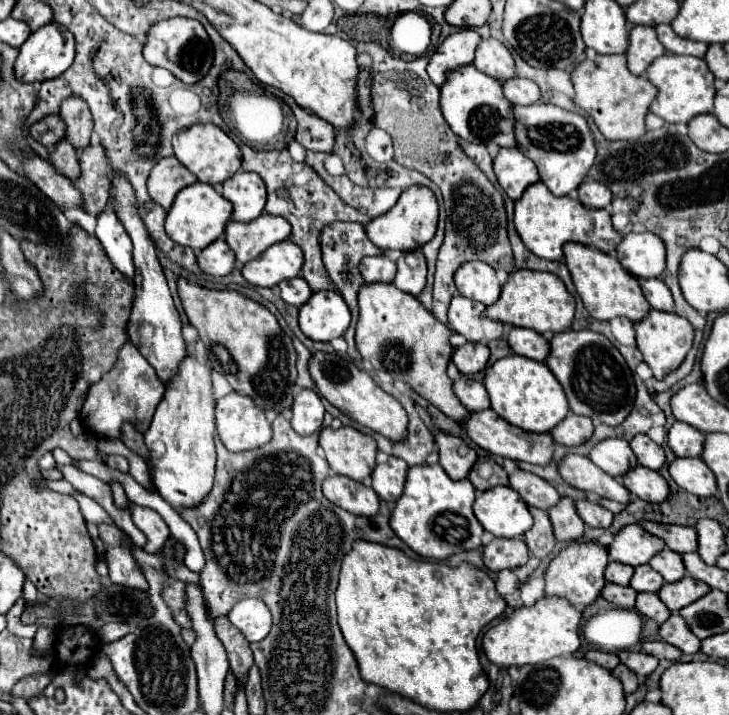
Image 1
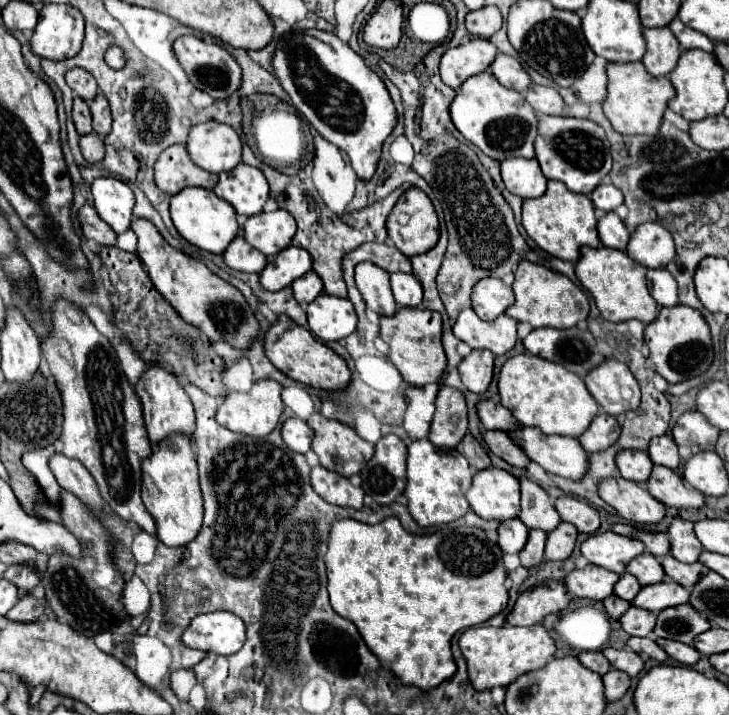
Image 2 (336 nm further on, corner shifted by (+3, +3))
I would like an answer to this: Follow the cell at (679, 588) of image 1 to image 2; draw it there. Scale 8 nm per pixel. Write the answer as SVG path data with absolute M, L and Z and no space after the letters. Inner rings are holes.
M669 580L669 582L643 586L641 592L635 596L635 600L631 604L657 614L657 612L661 612L669 606L679 606L679 604L689 602L687 596L691 596L691 590L687 590L681 584L675 584L675 582Z

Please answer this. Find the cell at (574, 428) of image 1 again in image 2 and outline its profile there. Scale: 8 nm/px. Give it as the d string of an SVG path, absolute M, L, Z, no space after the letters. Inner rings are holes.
M601 412L595 416L595 420L591 420L587 432L583 432L583 436L579 436L577 440L587 452L601 452L619 438L619 432L621 426L617 418Z

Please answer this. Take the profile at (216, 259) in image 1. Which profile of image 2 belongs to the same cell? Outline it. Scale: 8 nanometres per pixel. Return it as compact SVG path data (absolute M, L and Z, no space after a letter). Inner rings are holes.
M237 236L227 246L227 250L223 252L223 260L229 268L239 270L239 272L261 272L267 264L267 256L251 248L241 236Z

